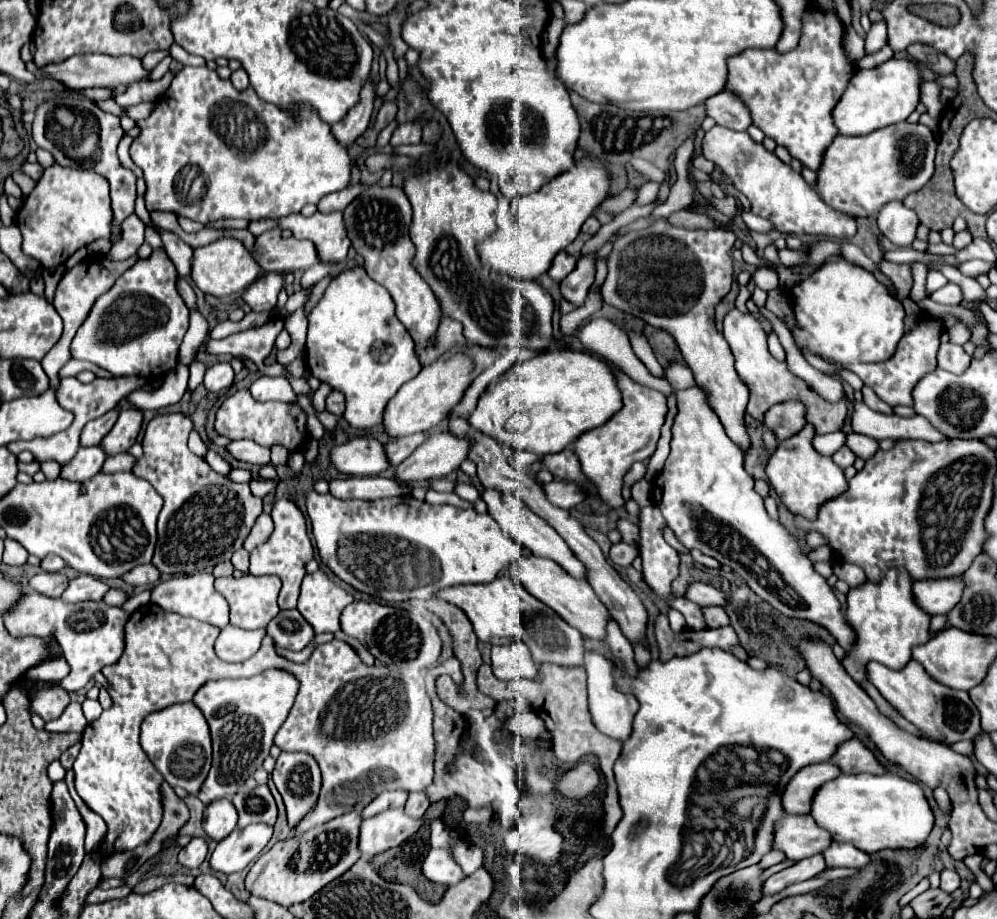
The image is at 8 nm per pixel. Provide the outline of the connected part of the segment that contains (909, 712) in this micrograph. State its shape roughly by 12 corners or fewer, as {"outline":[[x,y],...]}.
{"outline":[[919,661],[867,681],[913,725],[945,745],[981,733],[967,691]]}

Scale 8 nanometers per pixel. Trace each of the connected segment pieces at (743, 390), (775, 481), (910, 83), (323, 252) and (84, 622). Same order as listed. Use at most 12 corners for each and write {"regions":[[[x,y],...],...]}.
{"regions":[[[735,233],[617,237],[603,301],[663,329],[745,451],[749,389],[715,327]],[[811,423],[779,441],[765,467],[793,515],[815,521],[847,479],[811,445]],[[919,63],[859,69],[833,111],[839,133],[905,121],[919,103]],[[343,211],[301,213],[249,225],[257,237],[281,225],[309,239],[321,261],[345,261],[349,237]],[[25,587],[5,613],[13,637],[55,637],[83,689],[119,661],[129,613]]]}

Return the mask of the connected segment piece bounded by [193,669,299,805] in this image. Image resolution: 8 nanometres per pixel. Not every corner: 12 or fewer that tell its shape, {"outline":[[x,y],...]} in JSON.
{"outline":[[285,671],[203,685],[193,703],[213,739],[199,791],[231,799],[287,719]]}

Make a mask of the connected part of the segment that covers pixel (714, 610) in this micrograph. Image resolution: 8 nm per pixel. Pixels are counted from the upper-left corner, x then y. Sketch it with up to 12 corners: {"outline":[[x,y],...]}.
{"outline":[[705,607],[705,621],[711,629],[729,625],[723,607]]}

